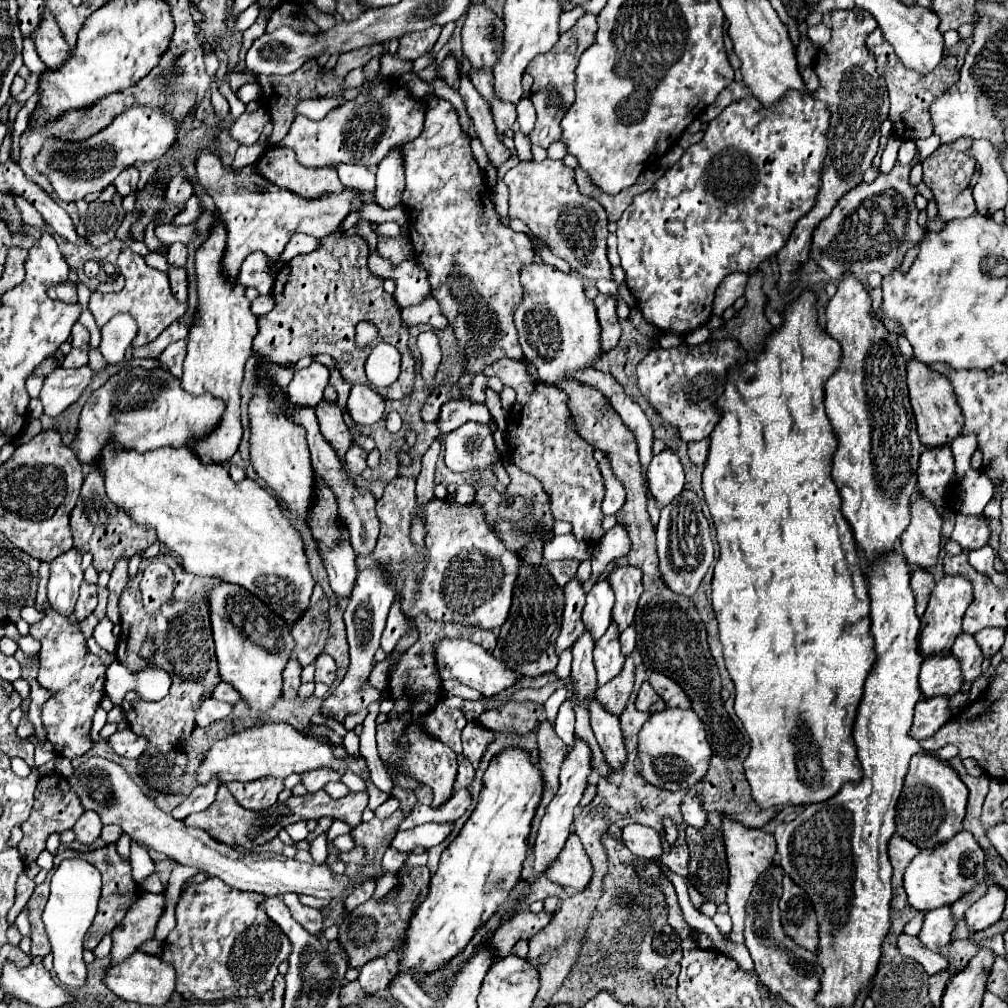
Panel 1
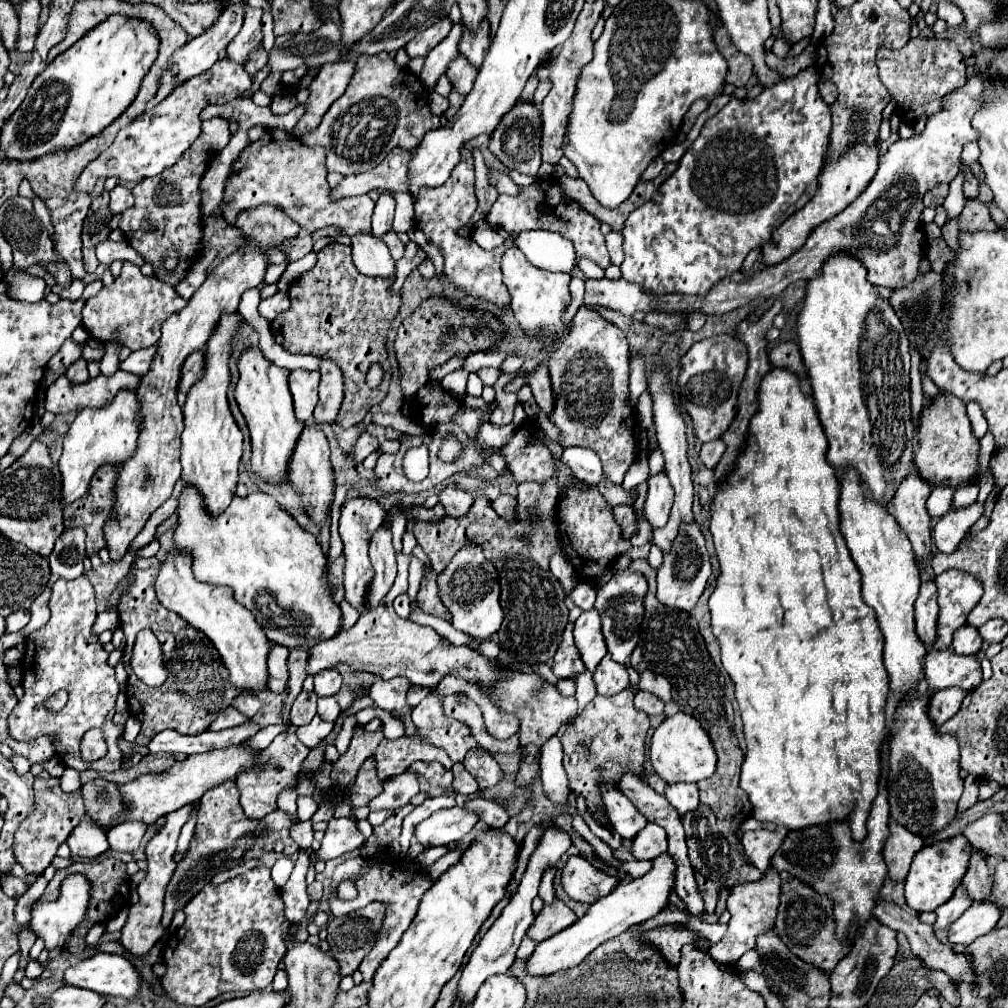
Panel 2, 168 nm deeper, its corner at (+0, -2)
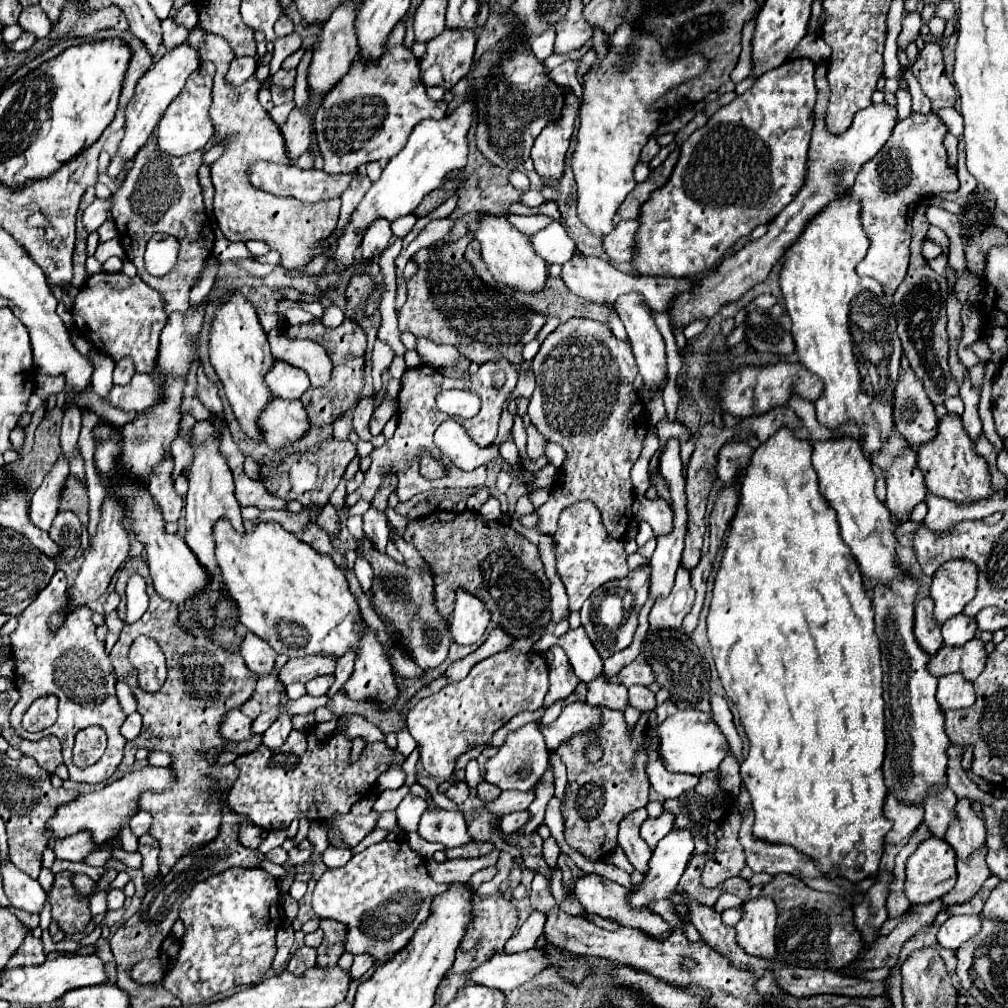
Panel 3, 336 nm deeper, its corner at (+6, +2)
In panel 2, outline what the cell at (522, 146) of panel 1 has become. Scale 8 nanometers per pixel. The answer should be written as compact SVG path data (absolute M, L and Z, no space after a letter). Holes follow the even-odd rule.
M517 101L515 107L501 119L501 133L493 133L489 139L489 151L507 167L525 175L537 175L541 165L541 117L539 109L531 101Z

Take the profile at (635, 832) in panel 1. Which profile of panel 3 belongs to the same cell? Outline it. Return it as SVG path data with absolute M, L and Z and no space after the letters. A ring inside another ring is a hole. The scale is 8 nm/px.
M665 811L661 817L657 819L647 819L641 825L641 837L647 841L649 847L655 847L671 829L673 829L673 813Z

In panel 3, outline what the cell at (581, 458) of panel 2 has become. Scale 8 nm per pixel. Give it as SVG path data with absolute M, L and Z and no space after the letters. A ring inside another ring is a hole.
M549 443L547 449L545 449L545 457L549 459L549 463L551 463L555 469L559 469L559 467L563 465L565 457L567 457L567 451L561 449L561 447L555 445L555 443Z

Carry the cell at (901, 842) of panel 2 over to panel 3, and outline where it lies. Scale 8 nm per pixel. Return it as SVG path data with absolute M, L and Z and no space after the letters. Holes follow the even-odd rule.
M887 797L883 813L893 823L891 831L885 835L887 845L899 845L923 821L923 809L917 809L917 805L897 805L893 797Z

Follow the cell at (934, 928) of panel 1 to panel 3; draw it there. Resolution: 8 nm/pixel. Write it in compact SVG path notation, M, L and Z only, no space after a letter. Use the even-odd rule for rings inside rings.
M987 849L981 851L981 857L973 857L973 861L963 863L961 859L957 861L957 885L943 895L943 903L945 905L959 905L959 903L967 903L983 885L983 881L991 875L987 865L985 865L985 853Z

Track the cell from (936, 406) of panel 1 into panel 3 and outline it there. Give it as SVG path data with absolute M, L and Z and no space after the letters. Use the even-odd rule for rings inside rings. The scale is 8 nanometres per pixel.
M947 413L943 419L939 419L937 435L917 447L917 467L921 469L925 485L933 495L959 503L993 495L987 463L975 453L975 445L971 443L965 427L961 425L961 417L955 413Z

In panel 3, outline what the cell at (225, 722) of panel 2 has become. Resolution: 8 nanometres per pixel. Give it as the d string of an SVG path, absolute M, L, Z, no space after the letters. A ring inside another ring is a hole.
M229 709L219 723L219 733L231 741L247 739L251 735L251 719L245 717L239 709Z

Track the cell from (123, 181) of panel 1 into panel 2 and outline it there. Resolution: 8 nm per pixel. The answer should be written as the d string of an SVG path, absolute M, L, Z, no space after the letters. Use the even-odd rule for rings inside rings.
M115 185L115 189L111 189L111 201L109 201L109 209L113 215L123 213L125 209L129 209L133 205L133 195L131 189L123 187L123 185Z

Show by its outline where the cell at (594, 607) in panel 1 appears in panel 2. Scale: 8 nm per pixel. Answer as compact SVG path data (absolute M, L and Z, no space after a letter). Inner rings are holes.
M597 609L581 613L581 617L575 621L573 637L575 637L575 647L579 649L581 661L585 663L585 669L595 673L603 655L607 655L605 641L601 635L601 619L599 619Z

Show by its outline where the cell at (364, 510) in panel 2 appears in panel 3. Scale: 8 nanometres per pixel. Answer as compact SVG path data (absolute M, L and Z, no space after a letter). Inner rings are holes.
M363 615L359 617L365 633L361 633L359 637L355 671L343 685L343 689L351 699L379 699L381 703L391 705L395 703L399 691L389 657L385 653L385 647L377 639L377 631L365 623Z

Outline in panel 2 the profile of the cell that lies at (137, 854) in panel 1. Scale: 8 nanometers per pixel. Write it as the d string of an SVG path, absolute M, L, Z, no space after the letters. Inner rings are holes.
M129 821L129 823L113 827L107 833L107 839L111 843L111 849L133 853L139 847L145 831L147 831L147 825L143 825L139 821Z

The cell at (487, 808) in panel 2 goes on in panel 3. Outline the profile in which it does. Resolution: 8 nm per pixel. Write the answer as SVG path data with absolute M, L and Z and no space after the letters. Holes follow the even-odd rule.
M521 811L521 813L511 813L511 815L503 815L501 817L501 829L505 835L515 833L521 825L525 825L529 821L529 811Z

